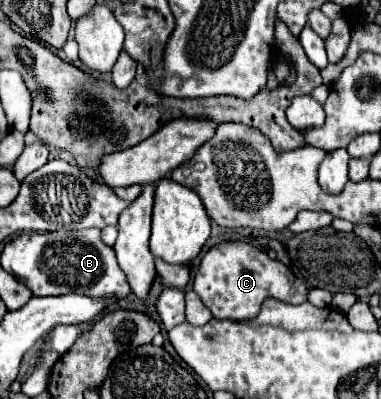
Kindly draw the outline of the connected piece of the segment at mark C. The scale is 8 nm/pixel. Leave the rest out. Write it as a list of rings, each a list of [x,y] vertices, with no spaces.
[[[245,241],[221,243],[209,249],[193,279],[193,289],[215,319],[231,321],[247,321],[259,315],[265,299],[277,299],[289,305],[301,305],[307,301],[307,287],[301,279],[297,279],[281,261],[269,259],[263,249]]]

